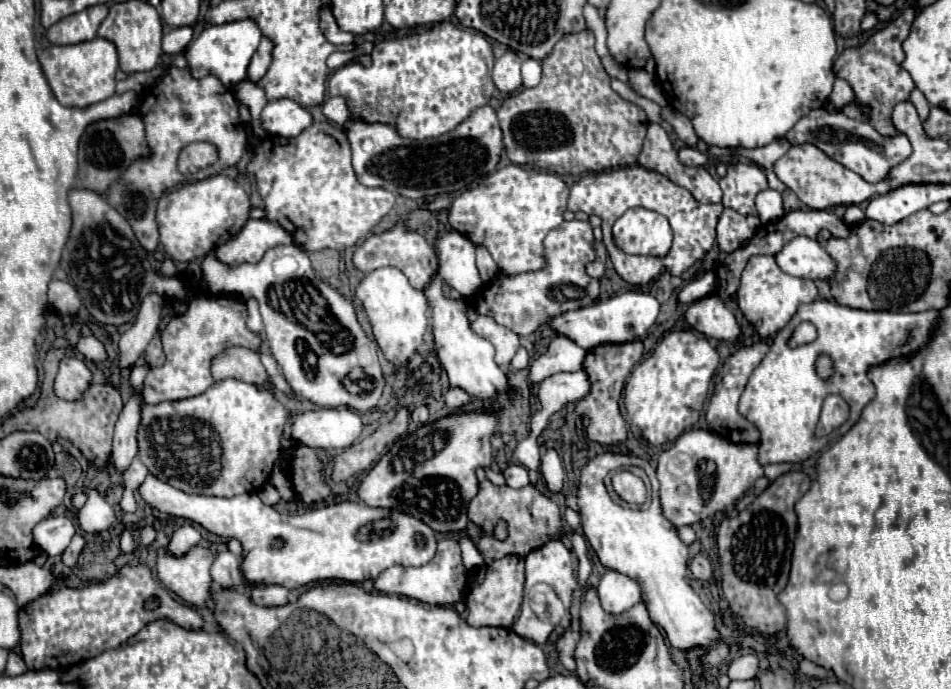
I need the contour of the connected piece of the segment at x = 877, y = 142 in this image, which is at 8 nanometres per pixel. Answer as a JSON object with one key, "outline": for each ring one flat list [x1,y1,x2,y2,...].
{"outline":[[823,108,811,110,805,118,801,118,787,134,787,140,791,144,805,144,811,142,817,148,821,148,829,158,835,162,847,166,849,170,855,170,863,180,867,182,881,182,887,178,891,168,905,162,911,156,911,144,905,136,887,138,879,134,871,124,861,120,851,120,843,112,827,112]]}

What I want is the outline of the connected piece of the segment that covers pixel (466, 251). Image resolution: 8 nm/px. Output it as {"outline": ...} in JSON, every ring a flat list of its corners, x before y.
{"outline":[[455,230,445,232,435,238,435,252,439,258,437,272,450,288,465,298,471,298,481,290,483,280,475,266,475,244,467,236]]}

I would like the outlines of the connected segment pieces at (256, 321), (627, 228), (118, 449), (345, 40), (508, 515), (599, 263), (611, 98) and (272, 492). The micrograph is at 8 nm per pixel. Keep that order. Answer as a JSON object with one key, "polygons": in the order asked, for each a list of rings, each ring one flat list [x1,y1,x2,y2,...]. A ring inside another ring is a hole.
{"polygons":[[[255,298,247,300,247,308,249,308,249,320,247,320,247,328,261,334,263,332,263,322,259,316,259,304,255,302]],[[631,208,613,224,613,242,625,254,665,256,671,240,673,232,667,218,653,210]],[[133,390,115,424,111,460,117,472,125,472,131,460,137,456,137,430,139,430,139,418,141,418,143,404,145,402,143,402,141,392]],[[325,4,323,6,323,10,321,10,321,30,323,30,323,36,331,42,331,44,351,44,353,42,353,34,349,34,349,32,343,32,339,26,337,26,337,22,335,22,335,18,333,18,333,12,331,12,331,8]],[[477,472,477,478,479,478,479,492,469,502,469,520,481,528,477,550,483,554,487,562,505,558,507,554,519,554,519,558,525,558,531,550,543,546,543,542,559,538,559,532,563,530,559,508,551,498,541,494,535,486,513,490,507,484,503,486,491,484,483,472],[497,522,505,522,509,528,505,540,499,540,493,534]],[[606,248,605,251,606,257,603,254,598,254,596,260,588,263,585,267,587,274,594,279,600,279,606,270,605,261,608,256]],[[591,30,563,36,551,56,543,60,539,86,505,98,497,118,503,130,505,152,513,164,537,166,559,176,577,176,637,162,647,134,647,114,611,88,611,78,593,44]],[[266,484,259,491,258,495,260,499,267,505,276,505,280,501,280,496,271,484]]]}

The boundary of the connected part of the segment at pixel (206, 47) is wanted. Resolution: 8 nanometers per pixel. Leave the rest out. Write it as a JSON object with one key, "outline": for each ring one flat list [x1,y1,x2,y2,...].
{"outline":[[239,20,239,22,229,22,221,26,209,26,191,40,191,44,185,48,185,58,189,62,189,72,195,78,205,78,205,76,217,76,223,86,235,88,239,82,247,78,247,66,257,50,261,40,261,30,253,20]]}

